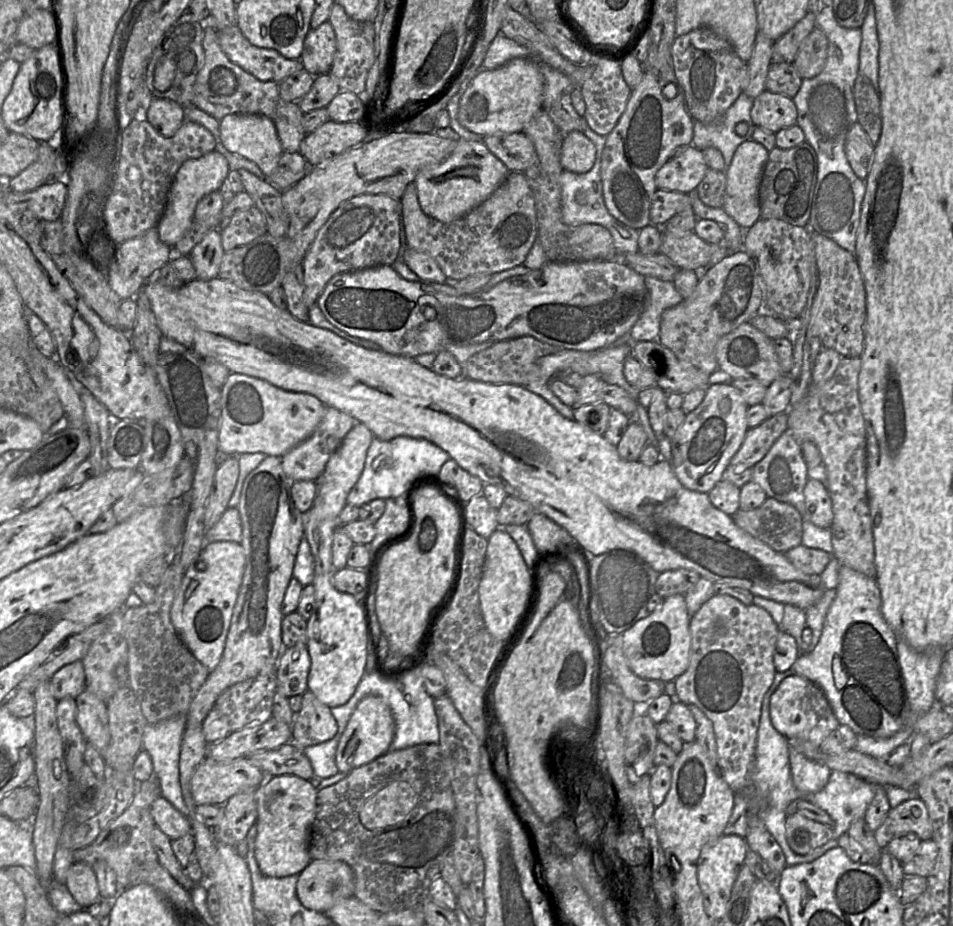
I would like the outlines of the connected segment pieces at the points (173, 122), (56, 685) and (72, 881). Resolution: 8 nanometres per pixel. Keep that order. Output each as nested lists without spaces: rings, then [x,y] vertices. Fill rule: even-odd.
[[[154,98],[146,112],[146,120],[158,134],[172,137],[185,121],[184,108],[173,100]]]
[[[80,660],[63,666],[52,676],[50,684],[57,701],[65,697],[76,699],[86,689],[83,662]]]
[[[73,863],[67,871],[66,886],[76,902],[87,907],[100,898],[98,880],[91,865]]]

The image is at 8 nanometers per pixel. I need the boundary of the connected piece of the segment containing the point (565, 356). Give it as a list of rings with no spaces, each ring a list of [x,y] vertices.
[[[625,344],[616,347],[604,347],[599,350],[584,352],[578,350],[563,349],[559,352],[544,356],[537,360],[539,367],[539,377],[535,381],[525,386],[529,391],[537,394],[549,403],[560,415],[568,420],[573,420],[573,408],[563,404],[550,390],[549,382],[557,377],[559,373],[577,373],[582,377],[587,375],[597,374],[607,384],[616,385],[626,391],[633,397],[637,397],[640,390],[636,387],[631,386],[623,374],[624,360],[628,355],[632,354],[632,344]]]

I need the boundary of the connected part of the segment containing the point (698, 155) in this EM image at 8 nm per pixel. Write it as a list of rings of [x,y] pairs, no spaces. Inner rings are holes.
[[[688,145],[681,148],[656,173],[657,189],[688,194],[696,189],[709,166],[702,150]]]

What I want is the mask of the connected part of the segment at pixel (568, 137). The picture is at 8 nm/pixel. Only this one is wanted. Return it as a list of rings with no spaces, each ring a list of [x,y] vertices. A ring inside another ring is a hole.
[[[579,131],[563,135],[560,162],[565,171],[583,174],[592,169],[596,159],[596,146]]]

